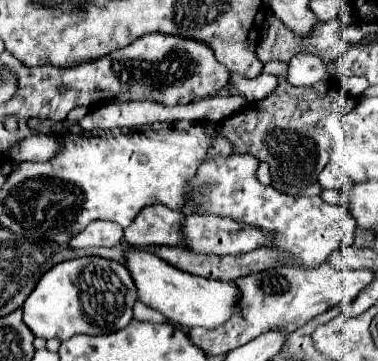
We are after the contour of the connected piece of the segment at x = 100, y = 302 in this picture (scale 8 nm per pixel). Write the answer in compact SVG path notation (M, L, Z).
M77 257L49 269L23 305L23 321L35 337L69 339L77 333L105 335L119 331L133 319L135 283L123 263L103 257Z

